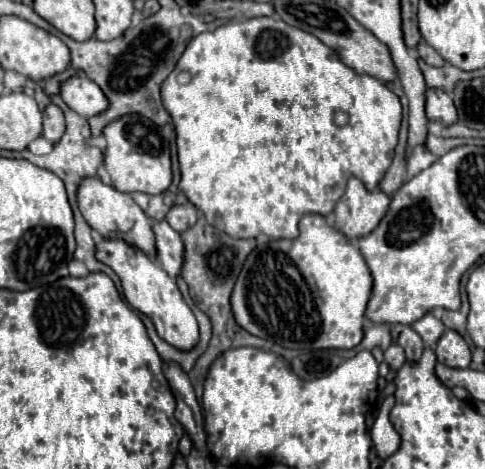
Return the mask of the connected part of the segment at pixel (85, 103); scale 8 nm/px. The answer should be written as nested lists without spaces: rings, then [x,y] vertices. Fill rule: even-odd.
[[[85,76],[69,78],[61,86],[61,98],[71,110],[75,110],[83,118],[99,116],[101,112],[105,112],[105,108],[109,108],[109,100],[105,100],[101,88]]]

